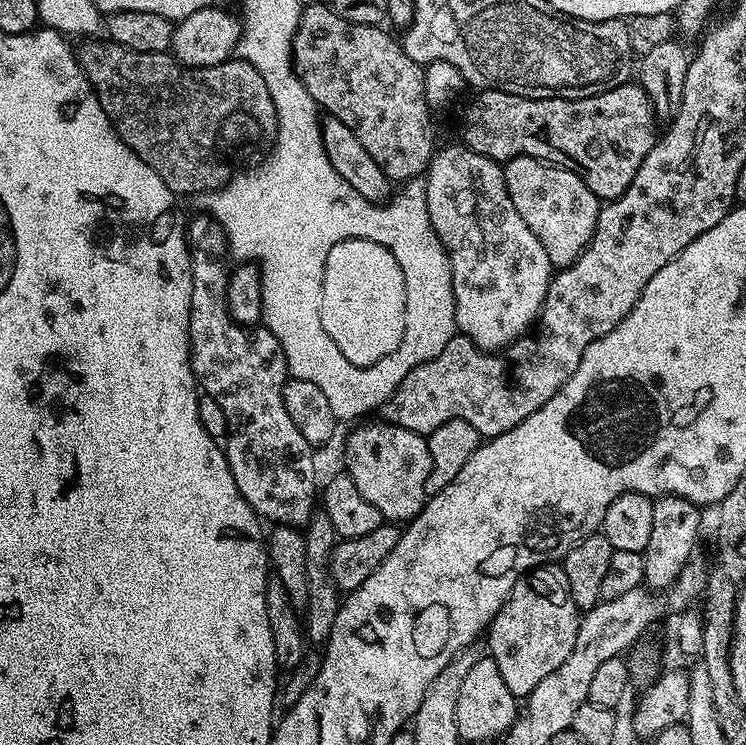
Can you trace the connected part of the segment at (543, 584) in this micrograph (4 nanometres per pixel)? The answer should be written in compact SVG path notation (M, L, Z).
M563 567L534 568L514 582L514 590L492 619L486 633L487 655L498 666L510 694L527 698L542 678L554 674L570 658L579 629L580 616Z

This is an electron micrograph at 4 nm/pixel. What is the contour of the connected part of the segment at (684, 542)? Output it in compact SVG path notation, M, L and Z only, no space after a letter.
M658 496L653 499L654 519L650 529L650 542L642 553L644 557L644 584L649 589L671 589L680 577L680 571L689 567L696 539L700 536L701 505L681 496Z

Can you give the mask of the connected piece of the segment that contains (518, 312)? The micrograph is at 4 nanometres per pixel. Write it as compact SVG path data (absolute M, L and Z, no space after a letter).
M467 146L459 147L441 147L433 155L424 180L426 206L430 222L448 251L459 335L473 340L477 348L496 354L507 349L537 323L554 269L550 258L546 258L546 250L542 250L542 242L534 238L534 230L522 222L522 214L518 214L518 210L514 210L514 202L510 202L501 161L491 160Z

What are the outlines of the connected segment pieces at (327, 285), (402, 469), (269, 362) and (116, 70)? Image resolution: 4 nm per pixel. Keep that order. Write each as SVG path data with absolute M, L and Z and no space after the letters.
M368 239L343 240L335 244L324 267L320 313L323 329L334 339L339 352L348 362L359 368L368 368L392 354L405 333L405 312L405 275L397 259L384 246Z
M360 422L344 444L346 474L358 486L362 498L372 503L388 522L411 522L424 511L429 497L426 478L430 474L430 450L427 439L397 424Z
M199 214L193 220L189 219L186 224L186 239L190 249L192 258L192 289L190 290L190 330L188 331L188 345L190 346L190 358L192 359L192 369L196 375L199 387L202 389L203 395L214 398L221 406L222 413L225 415L225 421L228 424L228 433L226 435L226 455L228 457L228 469L230 474L234 474L234 482L238 482L238 490L242 494L242 498L246 498L246 502L256 511L257 516L265 521L272 520L273 525L288 524L292 528L303 529L311 519L314 509L318 504L318 484L316 488L316 460L312 457L314 452L313 445L306 442L306 438L302 438L302 430L298 430L298 426L294 426L294 418L290 418L290 414L286 410L286 402L284 401L284 385L288 383L290 377L288 374L288 363L286 362L286 354L282 350L282 346L278 342L278 338L274 338L274 334L270 334L270 330L263 326L247 328L237 322L235 318L228 313L228 303L226 302L226 286L228 285L229 265L224 265L218 257L226 252L226 237L224 231L220 228L220 223L207 214Z
M94 42L81 43L84 45L80 48L79 71L90 82L90 86L102 106L102 110L106 110L106 114L110 118L114 130L122 138L122 142L126 142L126 146L130 146L130 150L134 150L134 154L142 162L146 162L146 166L150 166L150 170L154 170L154 174L158 174L158 178L162 178L162 182L166 182L166 186L173 194L180 194L180 192L203 194L224 187L234 175L232 155L239 148L244 148L247 144L265 143L264 145L267 145L275 137L276 111L274 110L274 98L270 98L270 90L266 90L266 82L262 82L262 74L258 74L258 70L254 70L254 66L250 66L250 62L233 58L222 62L218 66L210 66L209 68L187 68L185 64L180 64L176 61L176 57L168 52L130 50L129 48L123 48L121 44L113 44L111 42L103 42L104 44L90 43Z

